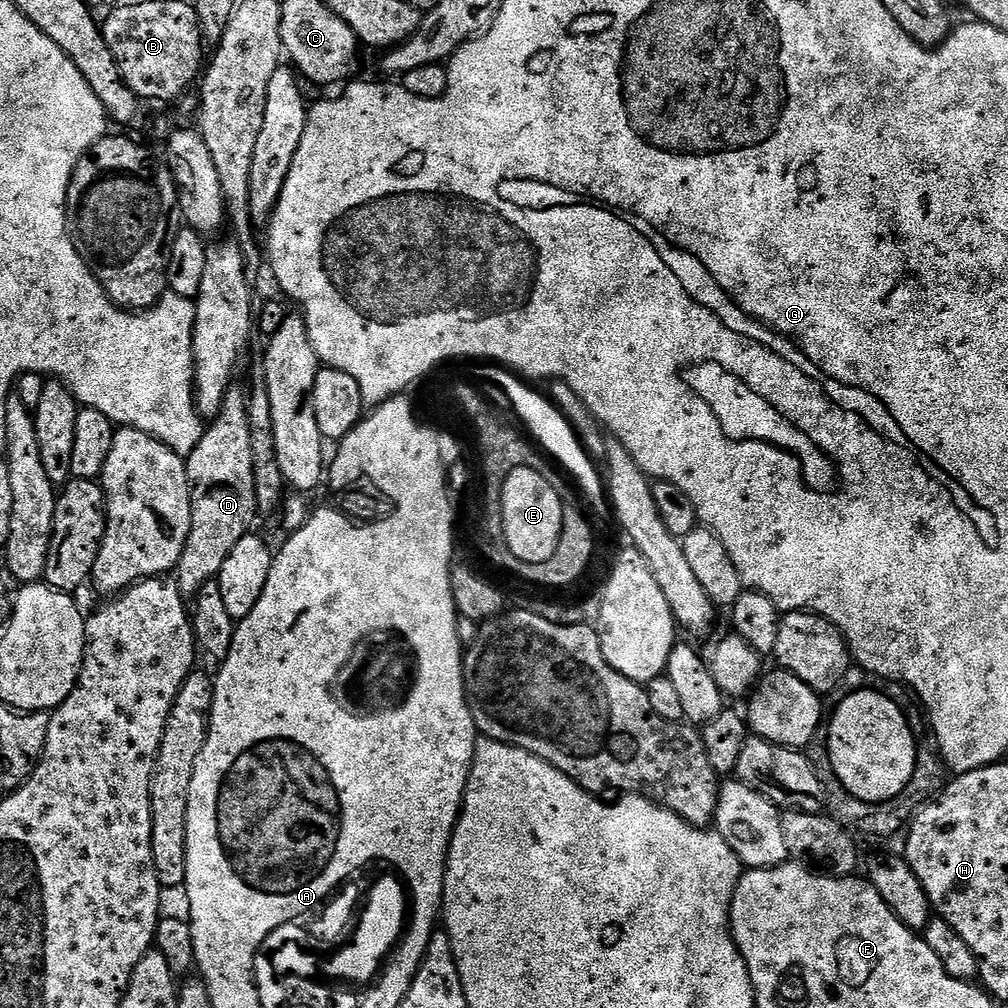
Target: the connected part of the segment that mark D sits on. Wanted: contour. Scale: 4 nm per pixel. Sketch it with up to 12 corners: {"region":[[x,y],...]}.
{"region":[[245,389],[186,456],[185,598],[258,520]]}

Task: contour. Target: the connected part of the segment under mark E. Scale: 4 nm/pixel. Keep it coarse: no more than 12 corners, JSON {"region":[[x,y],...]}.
{"region":[[538,470],[501,487],[514,558],[545,564],[564,533],[565,501]]}

